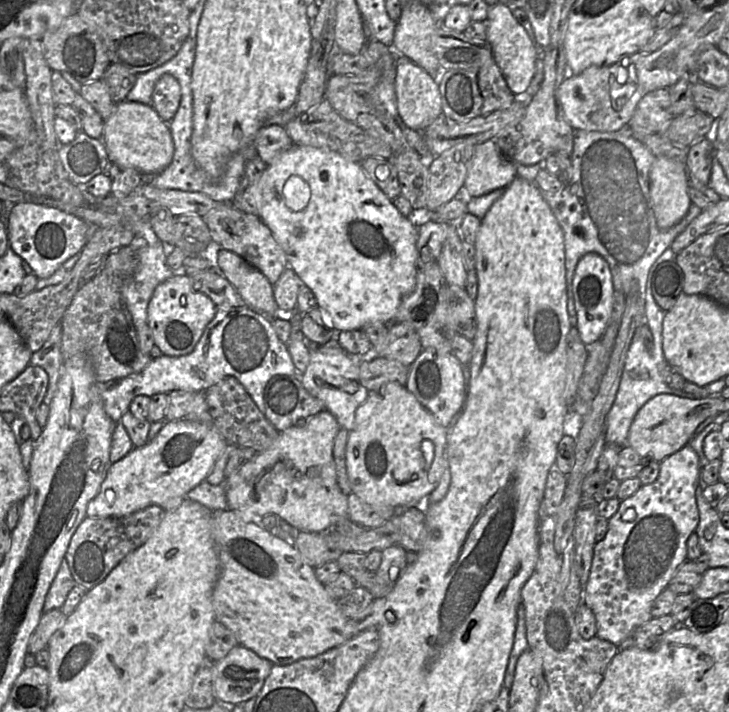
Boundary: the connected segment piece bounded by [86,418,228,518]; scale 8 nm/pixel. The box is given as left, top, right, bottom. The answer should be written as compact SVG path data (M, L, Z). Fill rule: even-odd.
M165 420L153 440L111 464L98 494L87 505L87 517L123 517L151 505L175 510L190 490L206 480L227 444L213 423Z

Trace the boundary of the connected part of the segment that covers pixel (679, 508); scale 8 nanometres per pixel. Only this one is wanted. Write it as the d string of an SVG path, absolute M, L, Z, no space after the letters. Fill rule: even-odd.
M687 444L662 460L655 482L641 485L631 497L621 501L618 511L608 520L605 538L596 542L594 547L589 579L582 600L595 615L595 636L622 647L636 628L652 619L653 604L687 560L687 541L699 524L696 488L699 485L700 472L699 456Z

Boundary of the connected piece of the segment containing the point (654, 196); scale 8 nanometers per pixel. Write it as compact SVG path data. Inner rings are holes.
M657 156L650 168L650 197L656 223L669 229L688 213L692 202L688 194L687 167L678 161Z

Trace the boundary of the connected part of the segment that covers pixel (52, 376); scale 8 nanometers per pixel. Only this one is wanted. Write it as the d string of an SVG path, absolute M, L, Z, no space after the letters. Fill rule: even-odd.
M59 323L53 328L50 337L44 343L42 348L32 353L30 359L30 365L43 368L49 379L46 394L36 415L38 425L41 429L43 429L47 423L50 404L57 389L64 362L61 352L61 342L62 327Z

